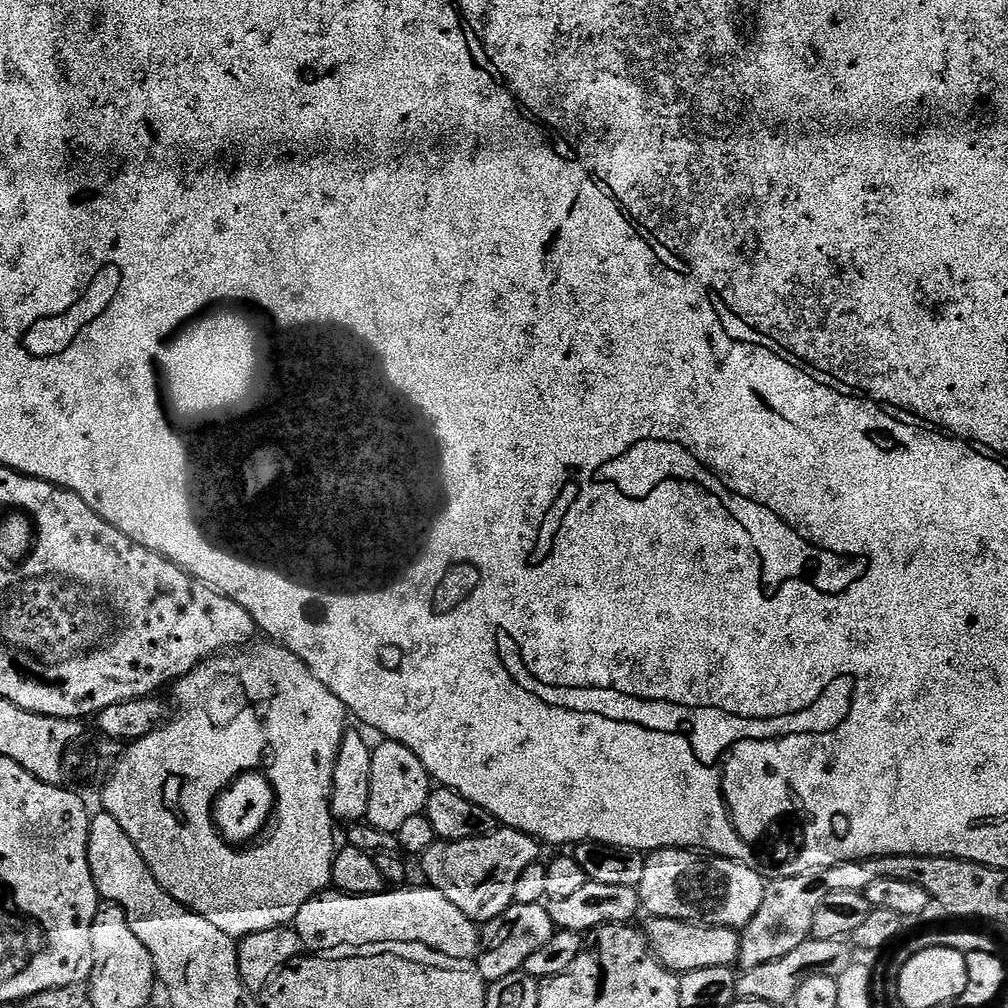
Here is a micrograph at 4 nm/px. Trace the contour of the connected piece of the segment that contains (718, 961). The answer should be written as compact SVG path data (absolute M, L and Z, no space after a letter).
M653 916L647 921L646 935L652 952L670 969L683 974L690 970L732 968L740 959L740 932L713 924L691 924L685 920Z

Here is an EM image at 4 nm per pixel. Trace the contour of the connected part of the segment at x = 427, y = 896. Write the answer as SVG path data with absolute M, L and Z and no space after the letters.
M400 886L395 890L385 890L374 894L373 896L347 896L344 892L335 890L325 890L317 894L314 898L310 898L310 902L306 902L306 906L302 906L302 910L298 910L294 927L298 938L304 943L304 949L310 954L319 954L327 960L342 960L344 958L366 958L367 956L401 956L404 960L412 960L416 964L427 964L433 958L432 952L436 956L441 956L441 961L447 962L452 966L468 966L468 964L477 959L480 954L480 942L482 939L481 929L478 927L477 921L469 918L466 914L462 914L462 910L458 910L458 906L454 906L454 902L450 902L450 898L446 898L446 894L442 894L437 888L421 886L421 888L412 888L413 886Z

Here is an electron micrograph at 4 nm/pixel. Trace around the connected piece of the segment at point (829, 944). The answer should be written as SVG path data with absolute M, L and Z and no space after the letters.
M809 939L802 942L795 950L790 950L786 958L778 958L774 962L766 962L766 966L756 966L739 973L736 982L737 997L745 1000L767 1000L769 1005L791 1005L796 998L796 991L802 982L806 982L808 976L817 974L822 976L838 977L854 962L854 948L848 940L821 940Z

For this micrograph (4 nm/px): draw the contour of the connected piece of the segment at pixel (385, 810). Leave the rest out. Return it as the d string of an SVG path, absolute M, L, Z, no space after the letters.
M393 740L377 743L372 749L370 766L370 806L367 823L378 831L398 834L410 818L421 815L427 809L428 799L434 790L434 781L426 766L406 746Z

